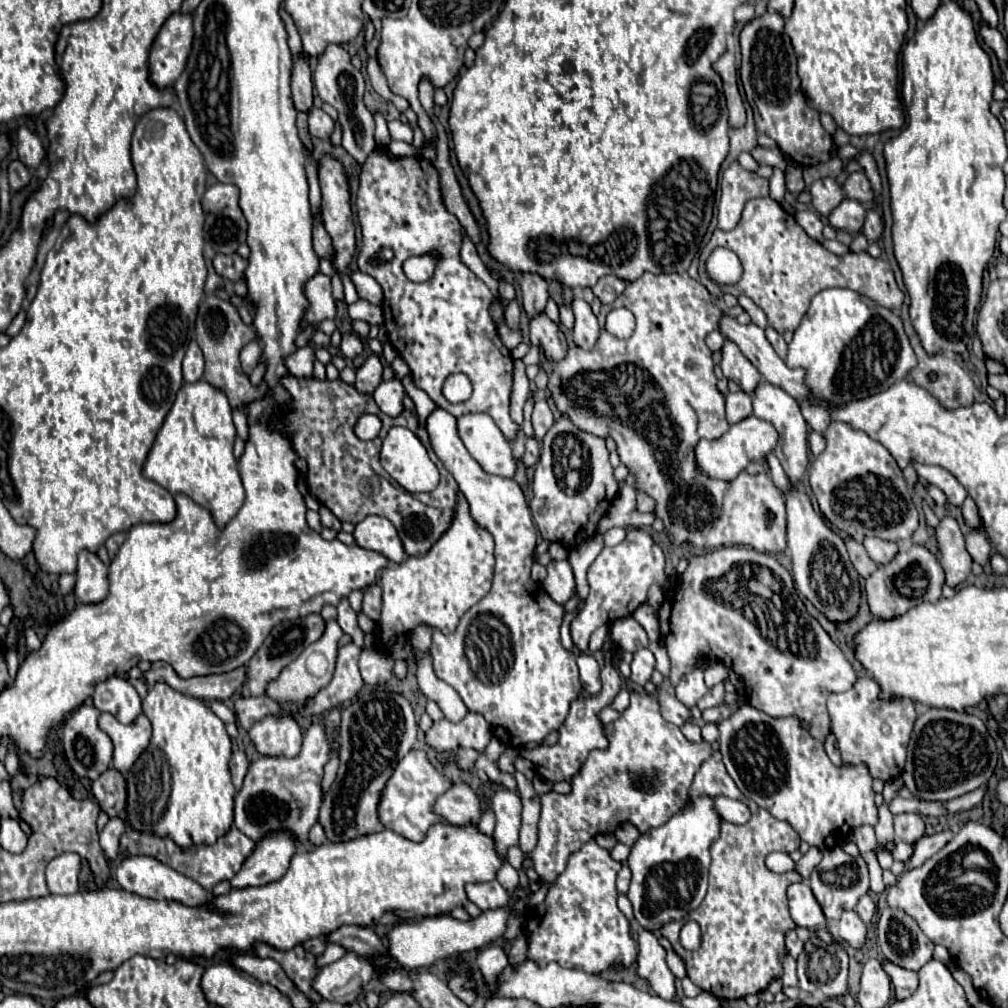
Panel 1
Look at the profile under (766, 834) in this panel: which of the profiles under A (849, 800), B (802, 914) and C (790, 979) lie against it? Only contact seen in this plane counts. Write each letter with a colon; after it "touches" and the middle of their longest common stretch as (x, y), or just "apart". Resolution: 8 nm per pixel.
A: touches (754, 800)
B: touches (787, 902)
C: touches (782, 965)

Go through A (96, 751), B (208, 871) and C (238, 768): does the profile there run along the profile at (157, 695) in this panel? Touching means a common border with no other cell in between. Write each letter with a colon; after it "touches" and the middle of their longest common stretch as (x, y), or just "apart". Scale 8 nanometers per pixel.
A: apart
B: touches (174, 841)
C: touches (229, 770)

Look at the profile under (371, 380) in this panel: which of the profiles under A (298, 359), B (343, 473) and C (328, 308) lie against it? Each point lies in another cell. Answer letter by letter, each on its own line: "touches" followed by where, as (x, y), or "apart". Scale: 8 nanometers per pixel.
A: apart
B: touches (361, 392)
C: apart

